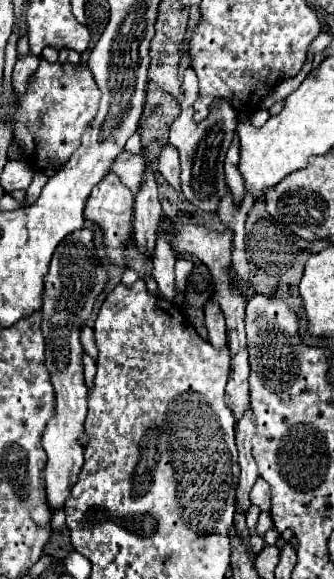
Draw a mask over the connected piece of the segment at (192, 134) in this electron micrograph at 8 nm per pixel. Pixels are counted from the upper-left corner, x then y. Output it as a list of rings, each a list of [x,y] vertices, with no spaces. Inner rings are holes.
[[[186,69],[182,79],[182,113],[180,117],[170,125],[170,143],[178,147],[180,161],[182,161],[182,193],[184,197],[198,205],[204,211],[216,211],[216,205],[220,197],[226,193],[226,181],[224,181],[224,157],[228,151],[228,145],[232,141],[232,133],[236,129],[236,109],[230,109],[224,101],[214,101],[214,113],[206,117],[206,121],[196,123],[194,121],[194,101],[198,99],[198,79],[194,77],[194,69]]]

